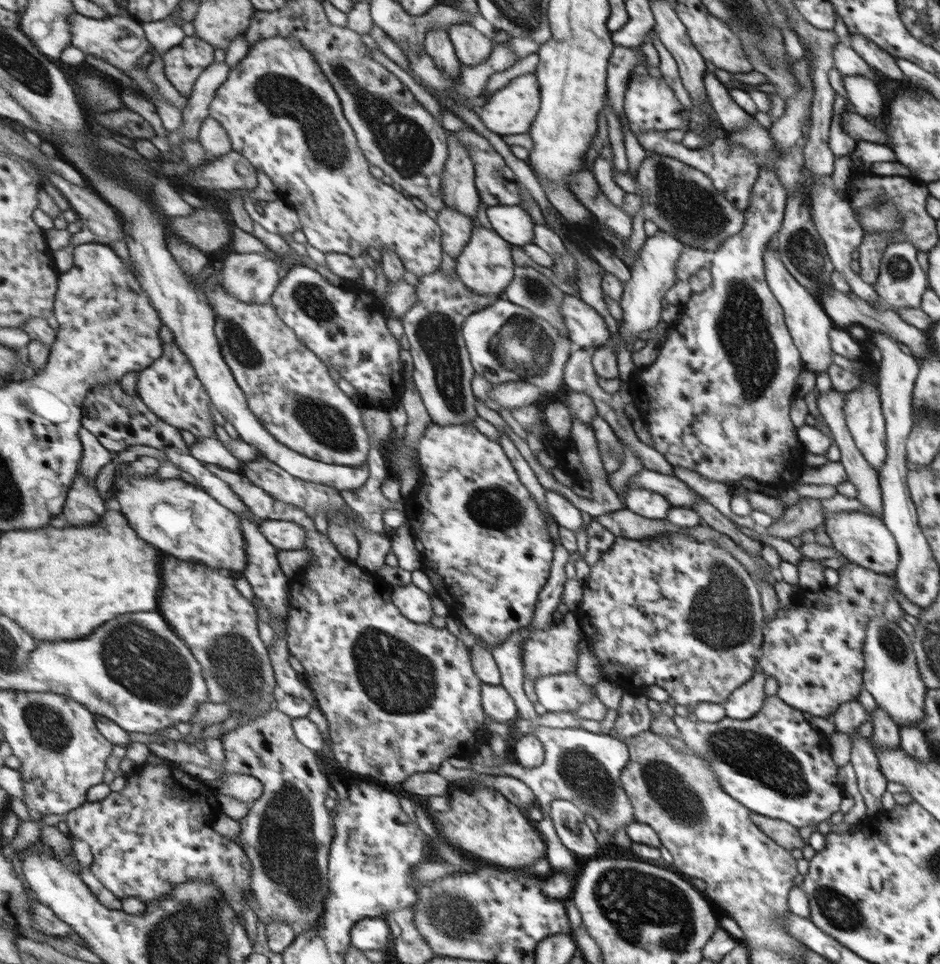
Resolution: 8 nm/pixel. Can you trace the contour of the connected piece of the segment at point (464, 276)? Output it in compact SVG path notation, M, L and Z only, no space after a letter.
M475 226L472 240L461 256L456 260L456 274L460 279L477 294L497 294L504 296L508 286L516 277L515 260L511 252L511 242L505 240L495 230L487 230Z

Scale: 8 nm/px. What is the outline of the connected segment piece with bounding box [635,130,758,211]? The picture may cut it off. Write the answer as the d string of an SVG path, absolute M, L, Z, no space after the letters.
M663 130L640 132L639 134L635 134L635 137L645 152L652 151L658 155L661 154L674 158L695 170L701 171L703 174L708 175L709 180L723 198L728 199L740 211L744 211L747 208L754 182L758 177L758 168L754 156L746 148L742 148L742 146L729 146L728 148L724 139L717 137L708 146L705 145L698 149L691 149L683 146L680 142L665 139L665 131Z

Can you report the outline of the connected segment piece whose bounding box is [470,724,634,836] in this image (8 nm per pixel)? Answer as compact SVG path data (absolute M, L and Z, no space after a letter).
M545 725L531 726L530 732L539 737L547 750L547 760L539 768L525 768L519 762L510 762L503 768L483 768L481 764L470 761L470 769L477 774L510 776L526 782L537 795L538 806L542 812L551 815L553 800L568 800L582 814L593 820L613 836L616 828L625 829L634 821L633 810L619 775L628 759L626 744L611 735L593 733L578 728L549 728Z

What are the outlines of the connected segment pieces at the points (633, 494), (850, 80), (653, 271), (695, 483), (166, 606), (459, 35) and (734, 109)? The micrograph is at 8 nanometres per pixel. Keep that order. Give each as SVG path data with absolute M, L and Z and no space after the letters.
M627 490L624 509L651 519L664 519L671 505L663 496L646 490Z
M841 76L841 84L858 115L883 120L886 104L877 92L876 81L863 76Z
M657 230L654 235L645 239L637 251L637 257L629 267L629 280L622 284L622 295L618 300L622 312L622 321L617 322L618 334L623 344L634 342L638 339L639 332L657 326L661 298L676 282L676 262L684 247L673 235Z
M673 466L673 476L681 480L698 496L703 498L708 504L711 504L719 513L723 514L727 519L730 519L735 524L749 528L756 529L756 525L751 520L749 515L737 516L730 511L729 501L731 500L731 493L728 486L715 481L710 481L699 473L687 470L685 468Z
M165 556L161 612L204 666L209 703L232 704L232 715L241 715L244 725L275 710L280 689L270 650L260 637L258 609L237 590L236 577L231 570L213 570Z
M469 23L457 24L449 29L450 39L462 64L479 66L492 56L493 42Z
M705 71L703 85L707 93L708 102L716 113L720 127L727 131L742 129L751 118L751 115L739 108L728 96L728 90L717 80L713 73Z

